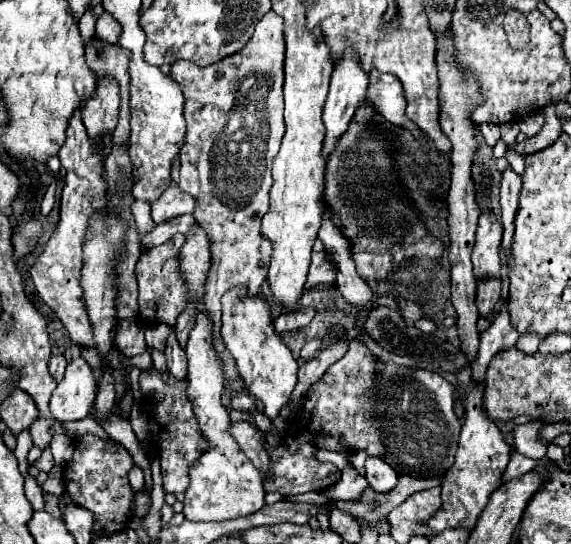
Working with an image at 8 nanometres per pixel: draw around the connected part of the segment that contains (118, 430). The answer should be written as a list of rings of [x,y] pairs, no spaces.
[[[110,413],[105,419],[98,421],[98,423],[114,441],[124,445],[132,455],[135,464],[144,472],[145,485],[147,486],[146,492],[151,494],[153,481],[150,460],[145,450],[140,447],[129,421]]]

